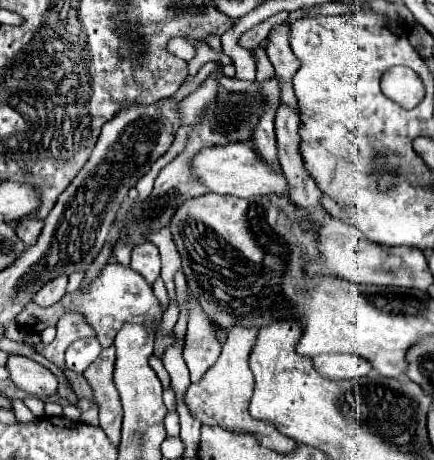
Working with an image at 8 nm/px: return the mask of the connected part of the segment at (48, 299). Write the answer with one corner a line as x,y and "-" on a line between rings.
59,275
59,277
47,281
47,283
39,289
39,293
33,297
33,301
35,301
37,305
45,305
45,307
57,303
57,301
65,295
65,291
67,291
67,279
69,279
67,275

